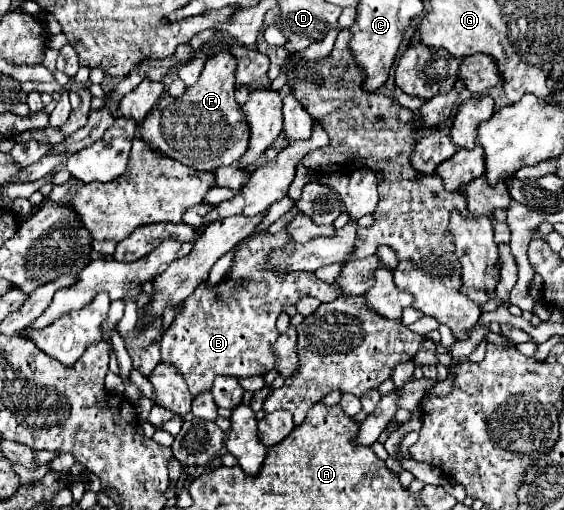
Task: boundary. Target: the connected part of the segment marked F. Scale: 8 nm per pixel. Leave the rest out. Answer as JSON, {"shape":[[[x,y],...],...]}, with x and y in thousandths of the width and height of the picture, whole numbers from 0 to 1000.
{"shape":[[[401,100],[369,116],[355,159],[333,171],[319,194],[291,186],[277,202],[277,214],[245,249],[248,273],[266,280],[277,300],[355,335],[379,335],[390,324],[422,316],[440,292],[443,265],[415,194],[415,139],[418,116]]]}

